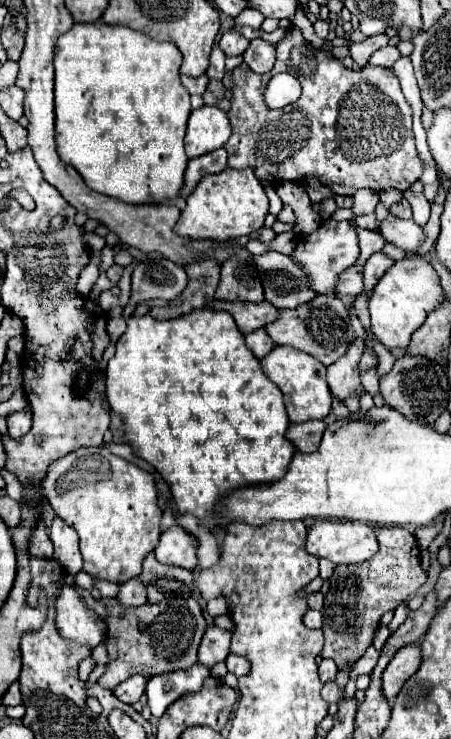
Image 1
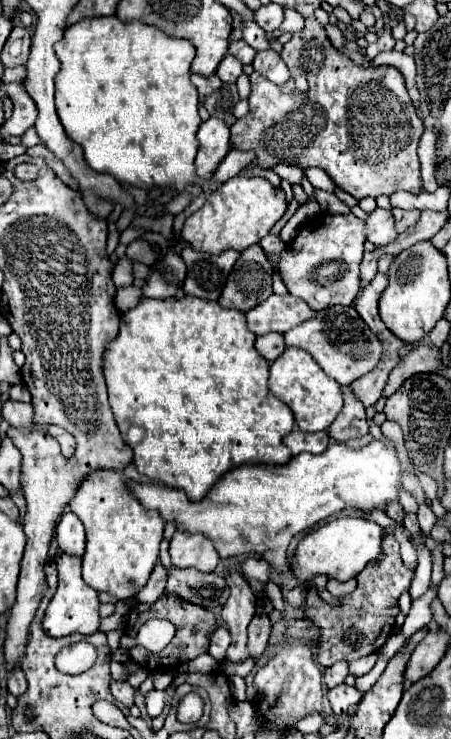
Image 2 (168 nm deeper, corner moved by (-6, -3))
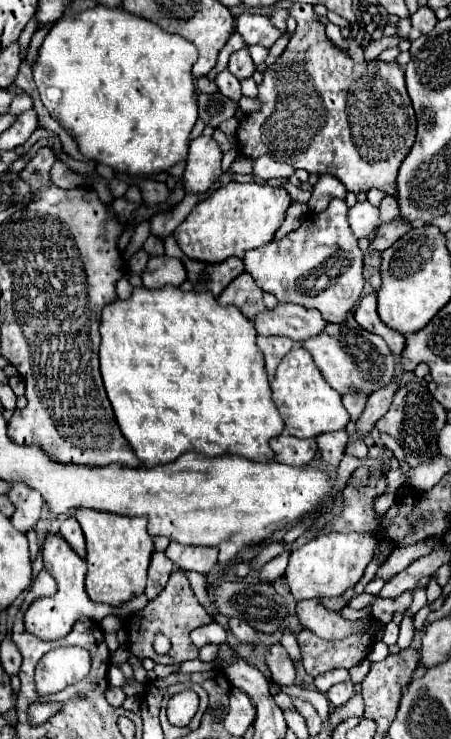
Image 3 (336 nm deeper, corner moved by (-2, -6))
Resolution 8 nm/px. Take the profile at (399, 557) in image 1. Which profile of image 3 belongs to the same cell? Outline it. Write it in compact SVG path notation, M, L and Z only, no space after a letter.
M302 629L298 635L298 645L302 651L302 663L308 675L316 677L330 669L350 669L362 659L368 657L374 637L368 633L350 635L342 641L322 641L308 629Z

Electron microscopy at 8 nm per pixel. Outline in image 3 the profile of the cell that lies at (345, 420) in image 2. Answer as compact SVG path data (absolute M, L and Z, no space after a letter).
M334 431L334 433L322 433L316 437L318 443L318 451L322 455L322 459L332 465L338 467L340 459L344 457L344 449L348 443L348 433L346 431Z

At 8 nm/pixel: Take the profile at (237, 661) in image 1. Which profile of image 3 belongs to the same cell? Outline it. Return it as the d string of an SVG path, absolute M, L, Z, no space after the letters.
M230 619L230 629L240 641L254 641L256 639L256 631L242 619Z

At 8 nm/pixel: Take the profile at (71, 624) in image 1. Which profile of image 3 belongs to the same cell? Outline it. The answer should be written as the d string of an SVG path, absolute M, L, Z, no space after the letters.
M48 533L42 545L44 569L58 581L58 593L48 599L36 599L34 605L26 611L26 629L42 639L60 639L72 631L72 625L78 617L88 617L92 621L102 621L108 615L116 615L114 607L104 603L94 603L84 591L84 575L86 575L86 561L74 553L74 549L60 537L60 533Z

